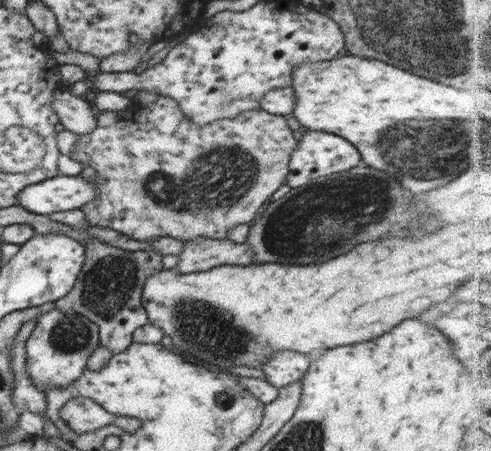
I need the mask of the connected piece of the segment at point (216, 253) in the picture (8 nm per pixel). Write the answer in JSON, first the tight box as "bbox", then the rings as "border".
{"bbox":[178,237,254,273],"border":[[[204,237],[184,241],[184,250],[178,254],[178,273],[205,272],[222,265],[252,265],[254,251],[250,245],[234,243],[229,239]]]}

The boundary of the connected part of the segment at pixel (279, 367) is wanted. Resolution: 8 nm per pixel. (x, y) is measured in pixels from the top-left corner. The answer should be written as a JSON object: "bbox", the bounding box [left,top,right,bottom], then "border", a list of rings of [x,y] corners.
{"bbox":[261,351,311,388],"border":[[[282,351],[276,353],[261,370],[266,375],[267,381],[278,388],[298,381],[309,369],[311,359],[296,351]]]}

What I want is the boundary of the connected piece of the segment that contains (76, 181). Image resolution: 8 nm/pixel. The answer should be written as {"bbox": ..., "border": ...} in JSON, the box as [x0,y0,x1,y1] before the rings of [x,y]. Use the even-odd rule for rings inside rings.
{"bbox":[17,175,97,215],"border":[[[58,175],[23,188],[17,194],[19,206],[37,215],[66,212],[90,204],[97,197],[95,183],[84,181],[79,175]]]}

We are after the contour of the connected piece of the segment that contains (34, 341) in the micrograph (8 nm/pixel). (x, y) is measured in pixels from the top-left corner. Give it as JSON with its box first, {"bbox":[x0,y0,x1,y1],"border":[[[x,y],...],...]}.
{"bbox":[26,307,100,392],"border":[[[54,307],[38,314],[34,330],[26,342],[27,372],[32,382],[42,392],[46,387],[65,387],[80,378],[87,367],[87,360],[100,347],[99,328],[95,322],[73,310],[63,311]]]}

